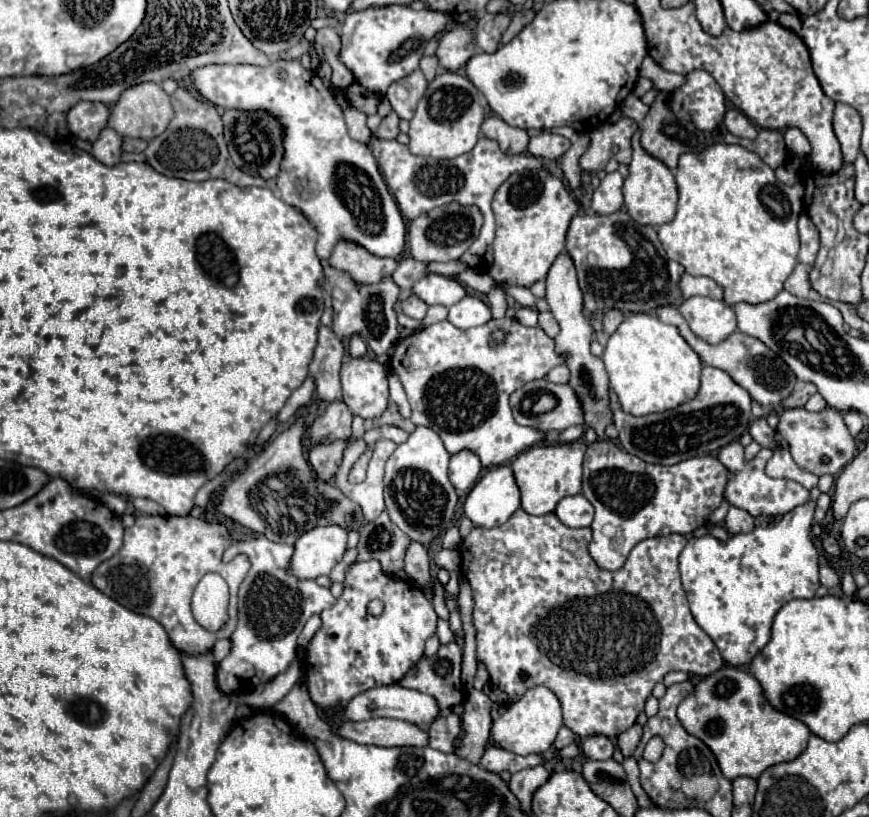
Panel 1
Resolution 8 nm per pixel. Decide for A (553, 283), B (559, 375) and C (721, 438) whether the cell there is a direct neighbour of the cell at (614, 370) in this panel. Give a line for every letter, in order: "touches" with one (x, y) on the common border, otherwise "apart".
A: touches (606, 373)
B: apart
C: touches (662, 409)

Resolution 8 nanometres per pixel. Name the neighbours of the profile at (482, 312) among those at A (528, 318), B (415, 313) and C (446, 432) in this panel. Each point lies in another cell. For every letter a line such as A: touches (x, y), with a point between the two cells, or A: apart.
A: apart
B: apart
C: touches (467, 328)

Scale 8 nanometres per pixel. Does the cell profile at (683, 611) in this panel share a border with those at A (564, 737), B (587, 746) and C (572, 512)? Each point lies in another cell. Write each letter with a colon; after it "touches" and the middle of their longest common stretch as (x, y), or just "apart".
A: touches (572, 731)
B: touches (599, 734)
C: touches (566, 525)

